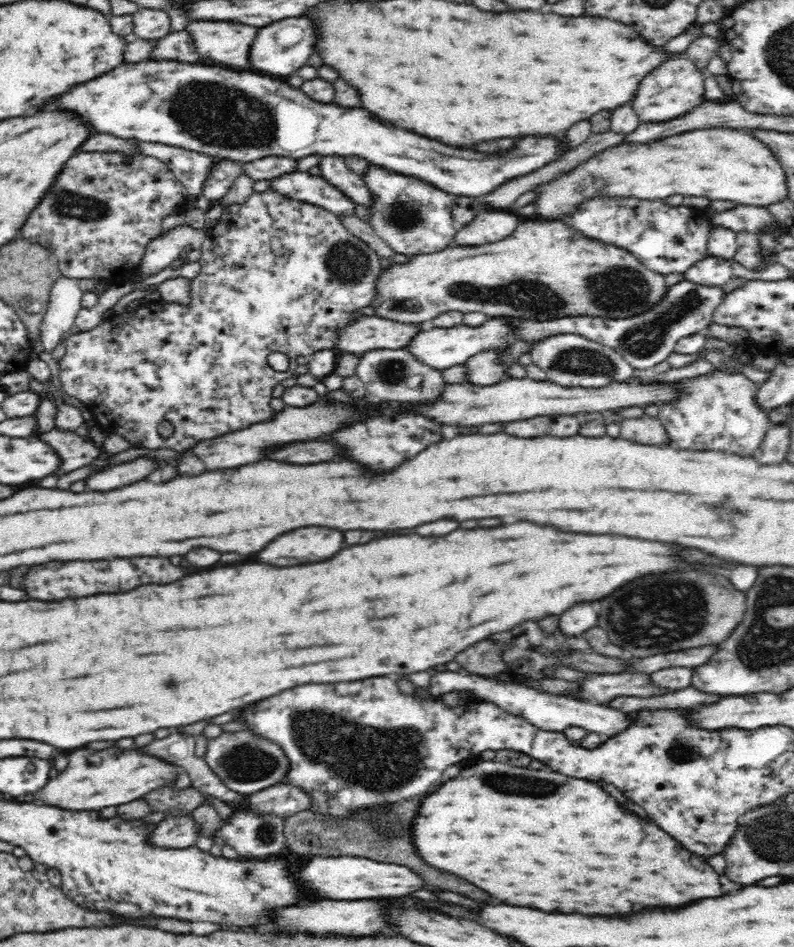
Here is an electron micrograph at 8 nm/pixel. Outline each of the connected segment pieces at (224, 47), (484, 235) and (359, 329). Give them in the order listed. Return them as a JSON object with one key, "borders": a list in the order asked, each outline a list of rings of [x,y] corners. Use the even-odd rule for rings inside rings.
{"borders":[[[[218,20],[192,21],[186,28],[195,40],[201,56],[214,60],[216,65],[250,68],[249,50],[256,38],[258,28],[240,22],[218,22]]],[[[482,208],[466,225],[459,228],[455,236],[456,246],[484,246],[502,242],[514,234],[519,225],[516,212]]],[[[366,315],[352,321],[339,332],[334,349],[341,354],[360,355],[378,348],[404,349],[428,327],[429,324],[408,324],[378,315]]]]}

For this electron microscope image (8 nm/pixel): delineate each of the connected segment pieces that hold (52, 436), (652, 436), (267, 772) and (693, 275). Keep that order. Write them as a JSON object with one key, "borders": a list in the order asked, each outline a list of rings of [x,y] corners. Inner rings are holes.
{"borders":[[[[52,429],[48,434],[40,434],[40,440],[48,442],[58,452],[58,456],[62,460],[58,474],[46,476],[44,480],[38,482],[42,488],[54,488],[56,486],[56,480],[60,476],[68,474],[70,470],[84,468],[84,466],[92,464],[100,456],[100,447],[94,443],[90,444],[90,440],[82,439],[74,431],[58,431],[58,429]]],[[[645,414],[637,419],[624,419],[619,426],[619,436],[623,439],[640,444],[670,445],[668,433],[659,418]]],[[[248,729],[224,731],[216,738],[208,739],[202,759],[230,790],[244,796],[280,783],[280,778],[290,769],[288,757],[274,741],[255,735]]],[[[708,254],[684,273],[685,280],[704,286],[724,286],[730,278],[734,277],[732,263],[732,259],[726,260]]]]}

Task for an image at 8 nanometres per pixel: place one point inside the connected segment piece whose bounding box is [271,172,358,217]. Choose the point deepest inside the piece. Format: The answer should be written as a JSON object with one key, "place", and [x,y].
{"place":[304,186]}

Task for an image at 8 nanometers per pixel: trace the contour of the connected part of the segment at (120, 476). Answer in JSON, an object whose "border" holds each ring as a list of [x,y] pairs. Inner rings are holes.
{"border":[[[138,458],[134,462],[112,466],[112,468],[106,468],[104,472],[100,472],[100,474],[90,476],[86,480],[86,486],[90,490],[96,490],[96,492],[114,490],[114,488],[120,488],[120,486],[126,486],[126,484],[132,484],[132,482],[138,482],[138,480],[146,478],[156,466],[158,466],[156,460]]]}

